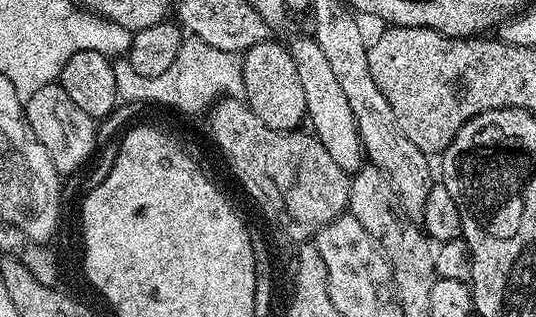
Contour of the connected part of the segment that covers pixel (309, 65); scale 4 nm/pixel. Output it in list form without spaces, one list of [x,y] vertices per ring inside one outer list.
[[[315,36],[292,37],[286,41],[286,48],[294,59],[294,67],[298,69],[298,80],[302,83],[302,91],[306,91],[306,117],[310,122],[314,135],[320,140],[320,144],[330,151],[330,159],[338,163],[350,175],[365,164],[364,146],[360,143],[360,132],[356,126],[354,115],[350,111],[350,103],[346,103],[346,95],[330,68],[330,63],[318,47]]]

